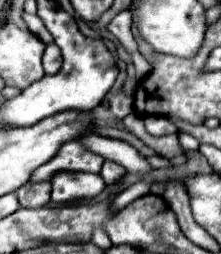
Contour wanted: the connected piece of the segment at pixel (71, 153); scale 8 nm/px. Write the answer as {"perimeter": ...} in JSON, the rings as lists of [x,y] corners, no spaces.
{"perimeter":[[[76,142],[60,146],[56,156],[34,170],[30,182],[48,182],[58,172],[94,172],[100,174],[104,159],[88,150],[76,150]]]}

